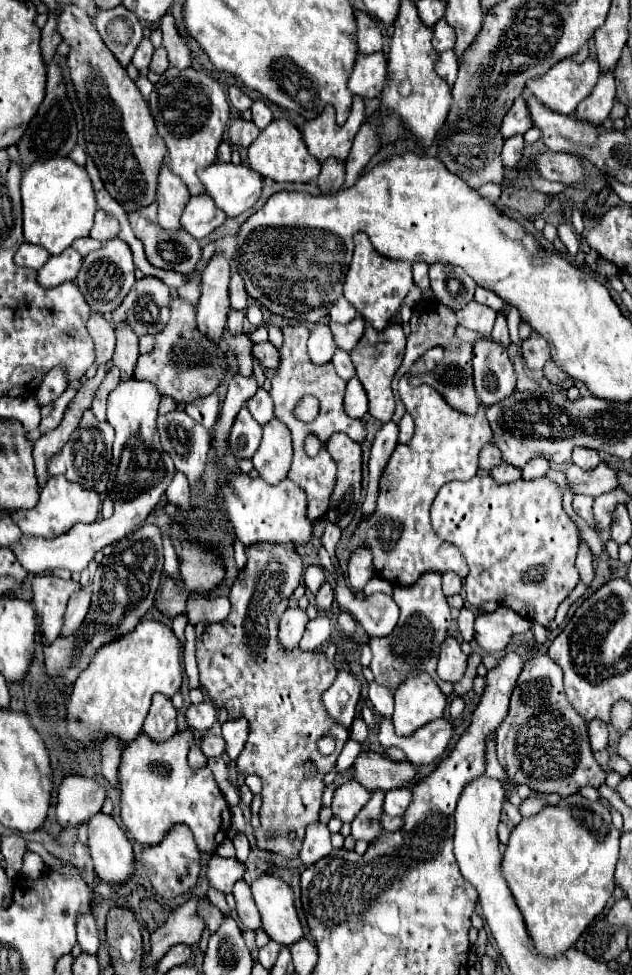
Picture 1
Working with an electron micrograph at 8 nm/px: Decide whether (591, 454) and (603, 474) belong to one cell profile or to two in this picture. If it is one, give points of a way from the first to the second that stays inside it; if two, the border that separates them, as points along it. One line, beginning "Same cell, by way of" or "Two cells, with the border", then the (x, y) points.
Two cells, with the border (571, 463), (575, 464), (576, 468), (589, 472), (595, 469), (602, 460)

